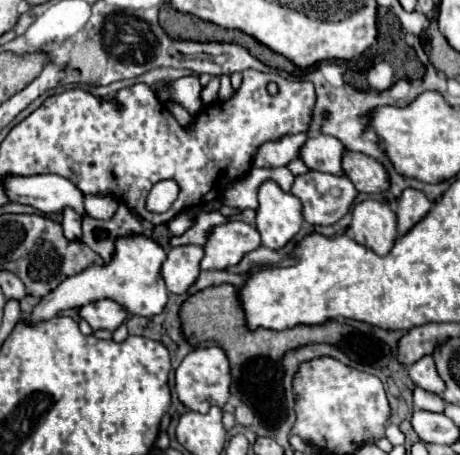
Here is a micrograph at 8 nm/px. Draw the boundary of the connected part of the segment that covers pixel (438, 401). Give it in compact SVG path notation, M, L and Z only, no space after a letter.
M414 387L414 393L412 393L412 399L414 399L414 407L418 409L424 409L424 411L434 411L434 413L442 413L444 411L444 401L440 395L434 395L430 391L424 391L420 387Z

